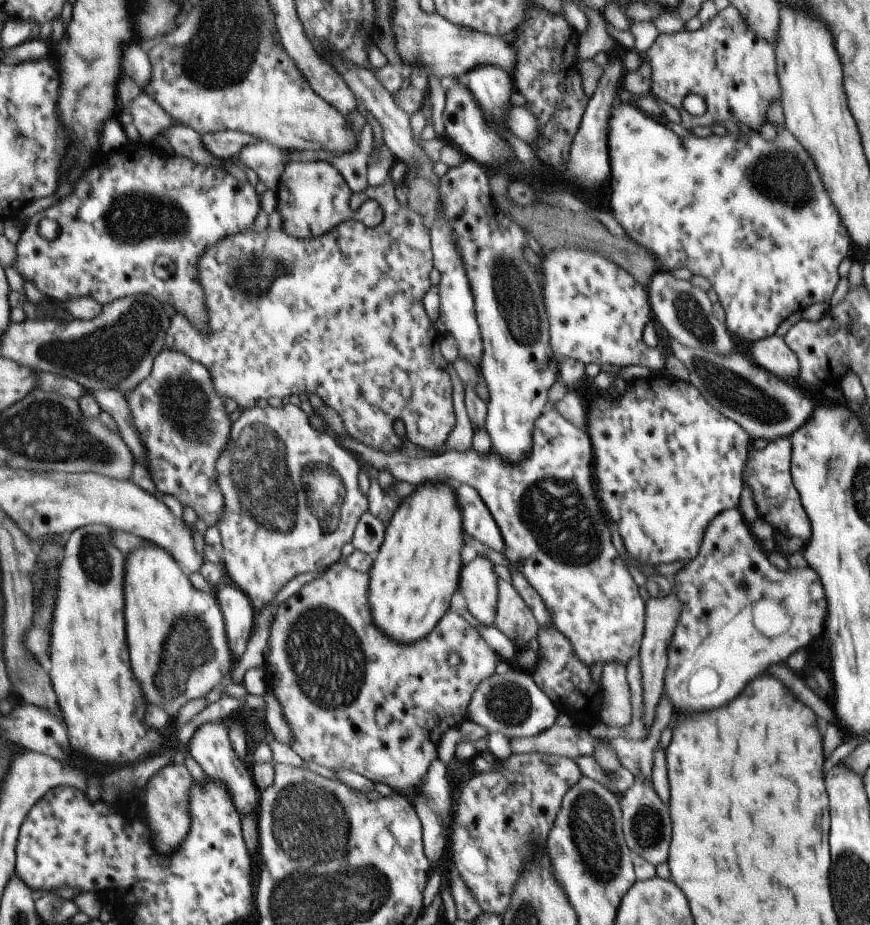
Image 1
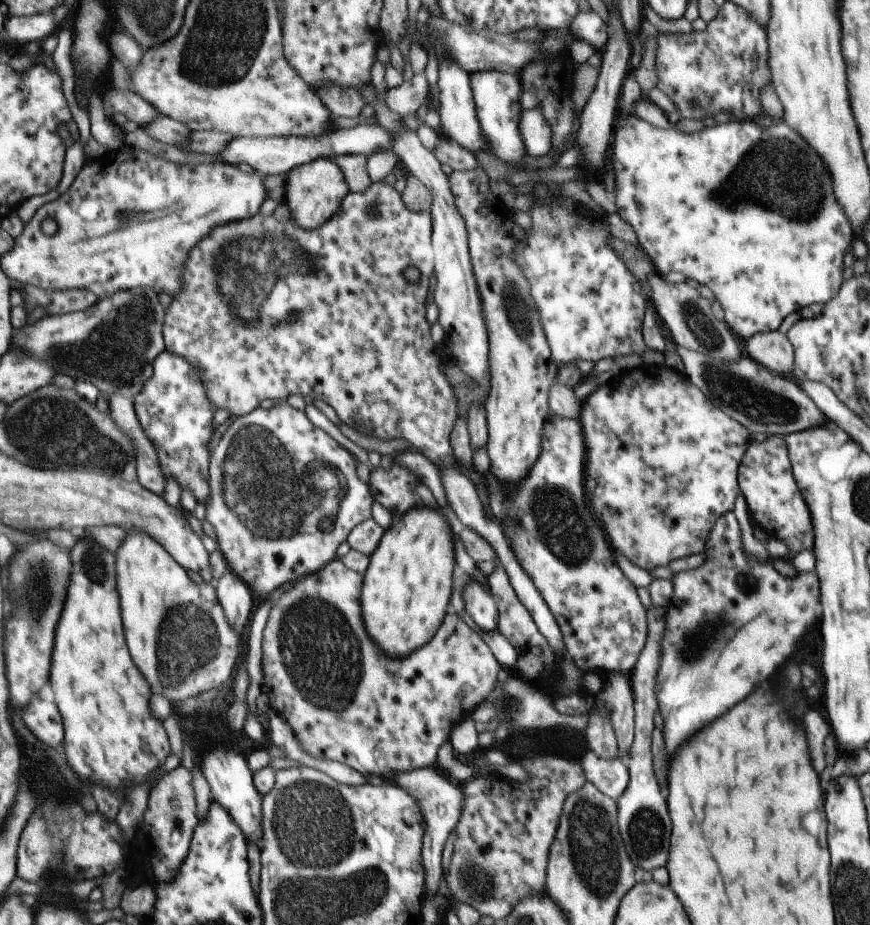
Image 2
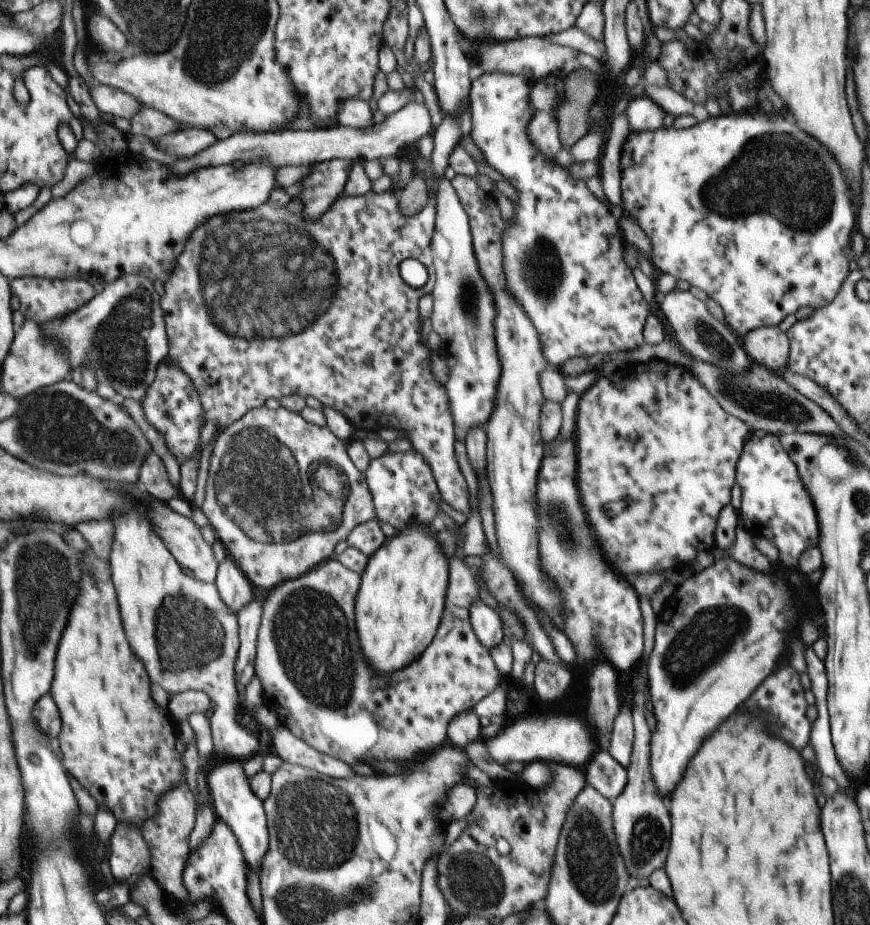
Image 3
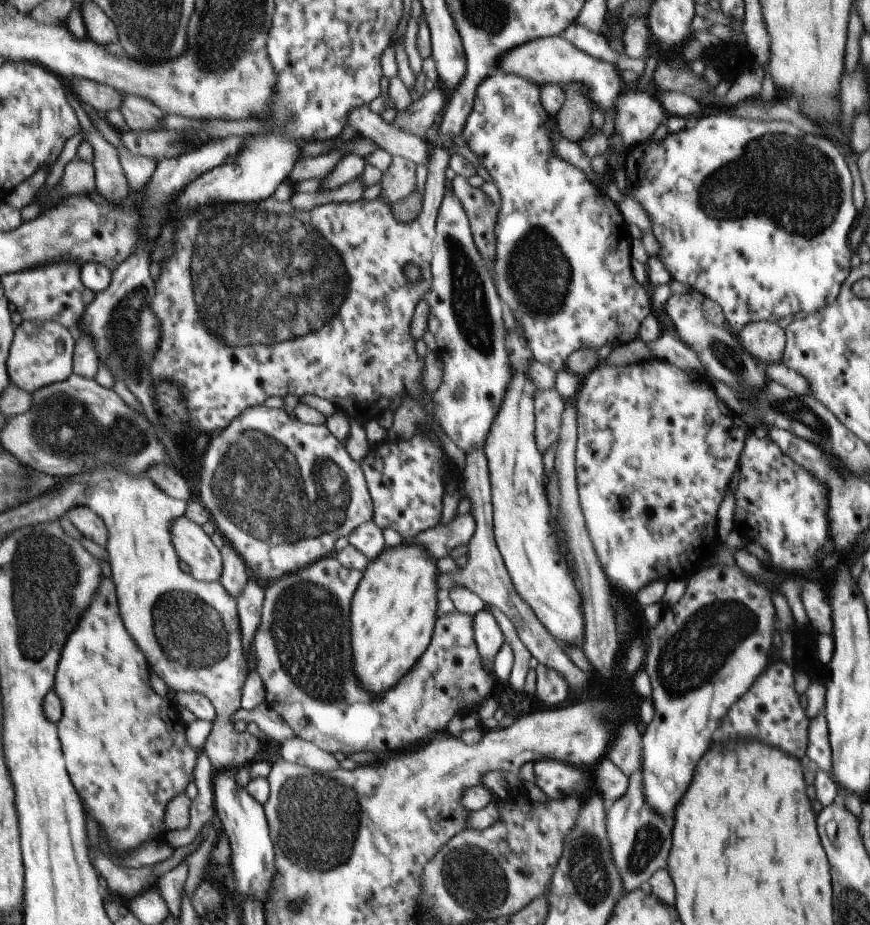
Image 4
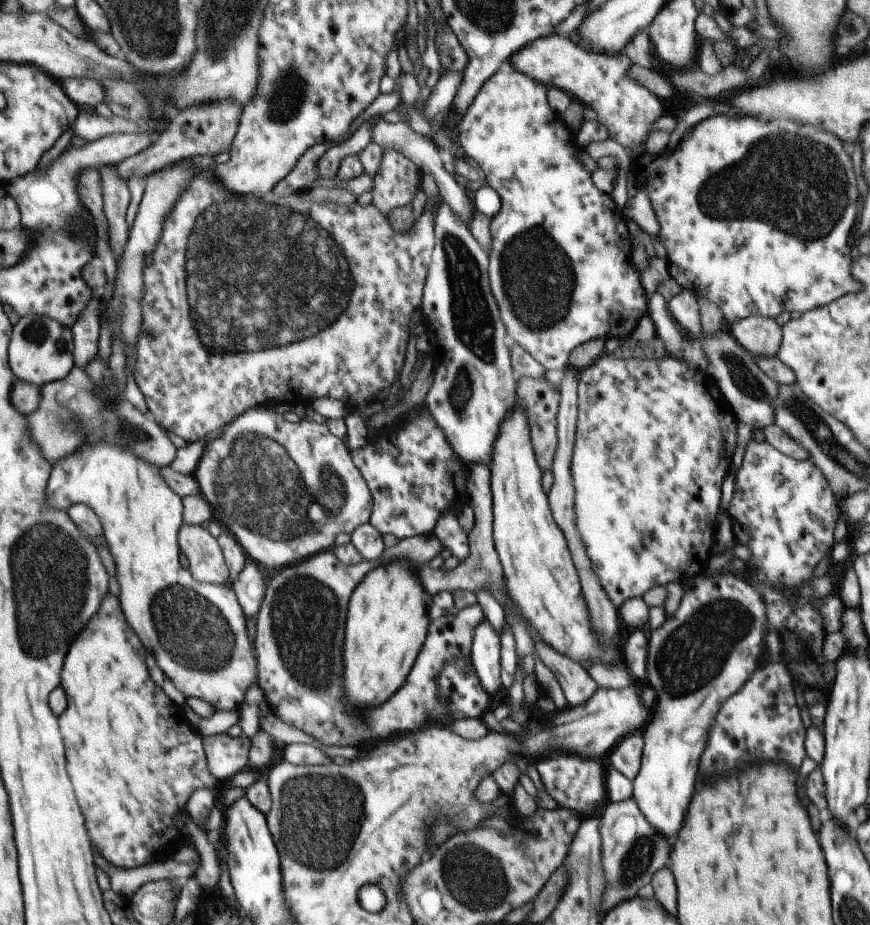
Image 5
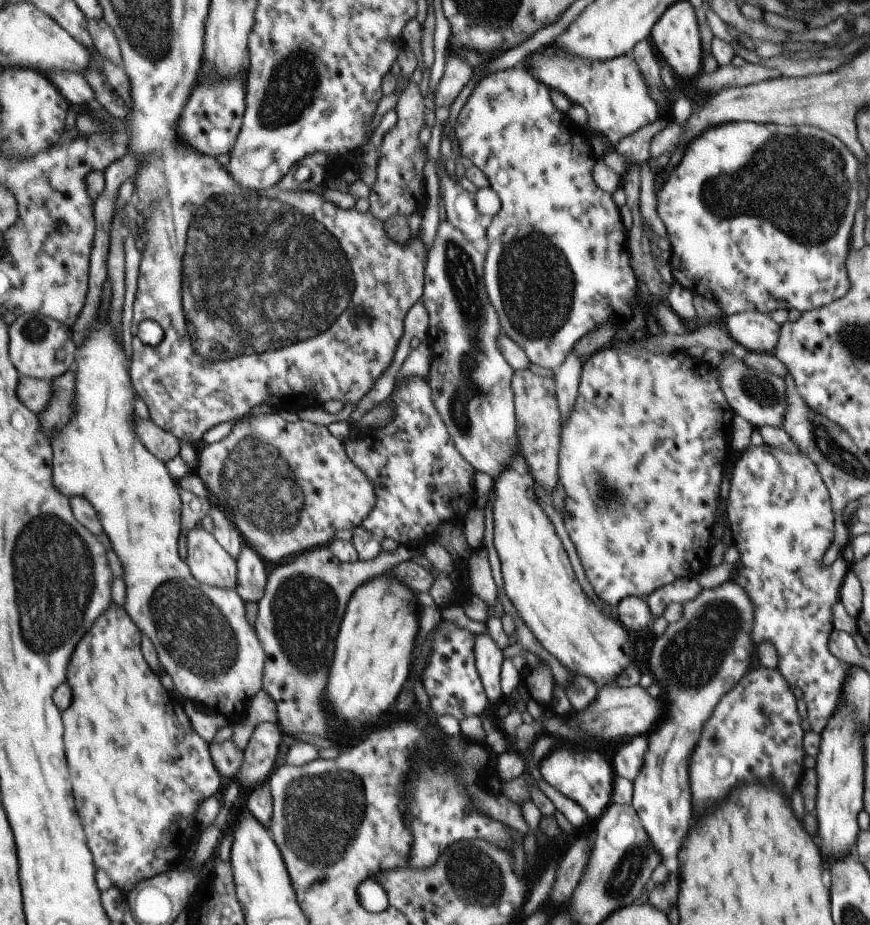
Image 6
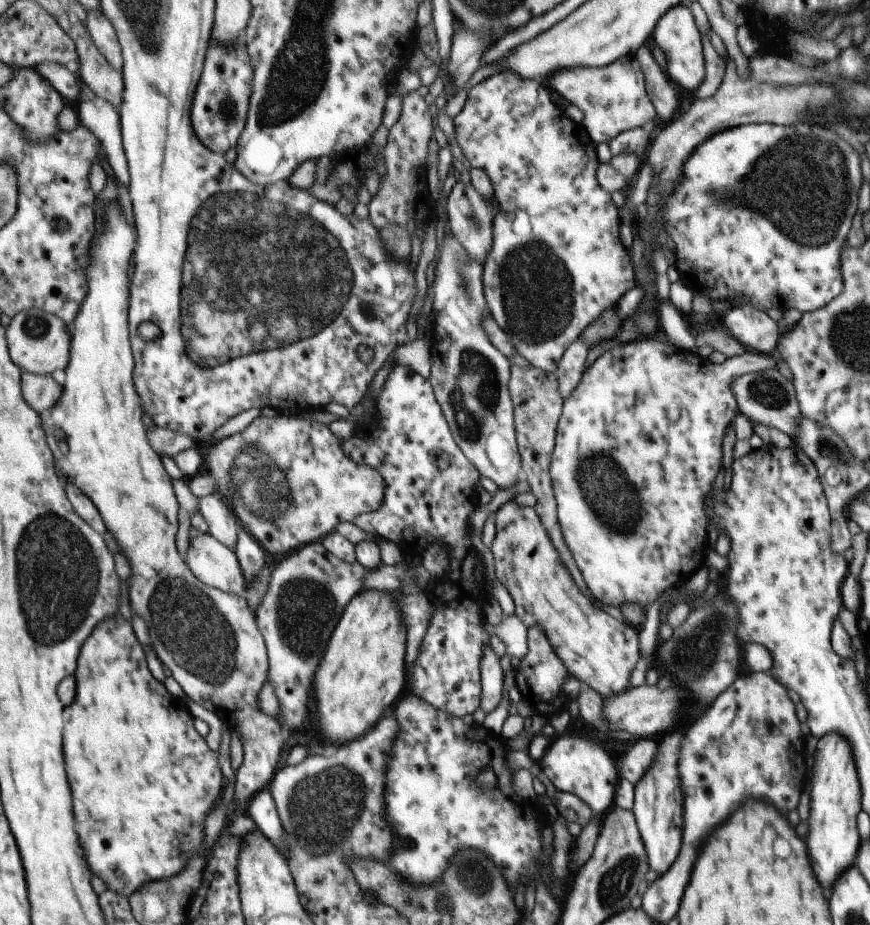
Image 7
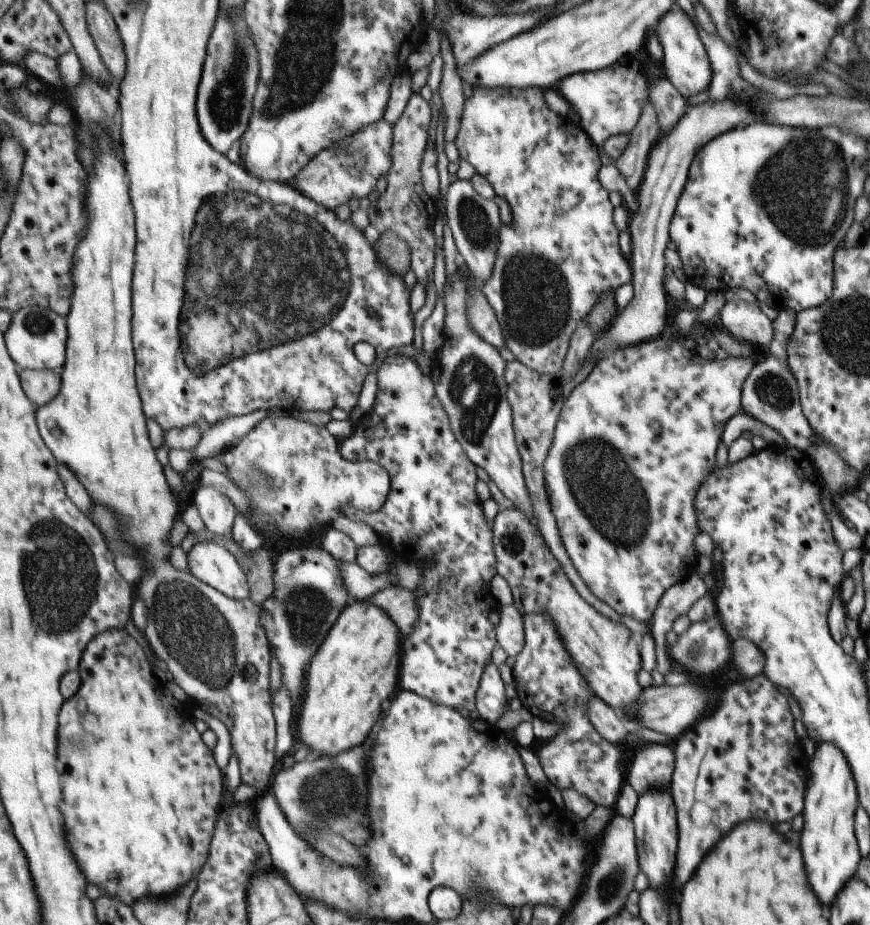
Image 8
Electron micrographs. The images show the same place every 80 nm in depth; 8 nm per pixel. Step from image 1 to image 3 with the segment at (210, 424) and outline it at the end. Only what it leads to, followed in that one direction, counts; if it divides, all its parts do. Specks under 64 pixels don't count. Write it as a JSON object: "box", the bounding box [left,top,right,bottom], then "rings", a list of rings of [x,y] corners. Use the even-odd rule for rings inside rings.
{"box":[140,356,204,464],"rings":[[[168,356],[167,359],[157,362],[153,380],[148,384],[140,405],[145,420],[163,438],[167,450],[171,452],[177,464],[197,456],[199,431],[204,423],[198,392],[189,377],[174,362],[171,362]]]}

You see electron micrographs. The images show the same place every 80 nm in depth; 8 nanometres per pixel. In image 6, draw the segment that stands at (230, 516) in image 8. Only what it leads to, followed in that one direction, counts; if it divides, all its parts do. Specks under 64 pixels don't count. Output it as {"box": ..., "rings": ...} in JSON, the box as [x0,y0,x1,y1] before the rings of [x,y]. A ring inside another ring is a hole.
{"box":[207,501,243,562],"rings":[[[210,501],[210,508],[207,515],[213,520],[212,535],[221,545],[221,548],[236,562],[243,540],[230,517],[226,517],[220,510]]]}

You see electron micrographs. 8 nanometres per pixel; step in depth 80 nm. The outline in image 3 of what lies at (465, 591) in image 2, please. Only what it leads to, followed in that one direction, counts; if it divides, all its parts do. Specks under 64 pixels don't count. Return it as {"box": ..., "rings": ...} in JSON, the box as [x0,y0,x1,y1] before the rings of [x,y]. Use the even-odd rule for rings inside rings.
{"box":[468,599,503,648],"rings":[[[480,599],[473,601],[468,608],[468,621],[484,648],[493,648],[503,640],[500,616]]]}

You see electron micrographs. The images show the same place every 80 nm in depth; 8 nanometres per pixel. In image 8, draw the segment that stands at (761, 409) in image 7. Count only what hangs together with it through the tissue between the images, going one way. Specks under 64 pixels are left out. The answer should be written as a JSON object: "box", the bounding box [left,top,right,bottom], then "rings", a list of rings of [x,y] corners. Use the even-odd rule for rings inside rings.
{"box":[740,353,813,455],"rings":[[[761,353],[759,362],[749,371],[740,388],[741,412],[749,416],[750,421],[757,419],[784,438],[785,447],[796,448],[804,455],[811,442],[813,430],[805,420],[800,409],[798,388],[792,372],[769,353]]]}

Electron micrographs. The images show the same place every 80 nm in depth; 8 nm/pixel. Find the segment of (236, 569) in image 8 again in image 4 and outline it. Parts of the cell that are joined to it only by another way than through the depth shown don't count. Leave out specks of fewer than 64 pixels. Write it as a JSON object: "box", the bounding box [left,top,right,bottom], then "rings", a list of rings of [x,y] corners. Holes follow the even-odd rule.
{"box":[169,514,221,581],"rings":[[[184,514],[169,525],[170,541],[178,560],[198,581],[217,581],[221,570],[220,552],[198,524]]]}

